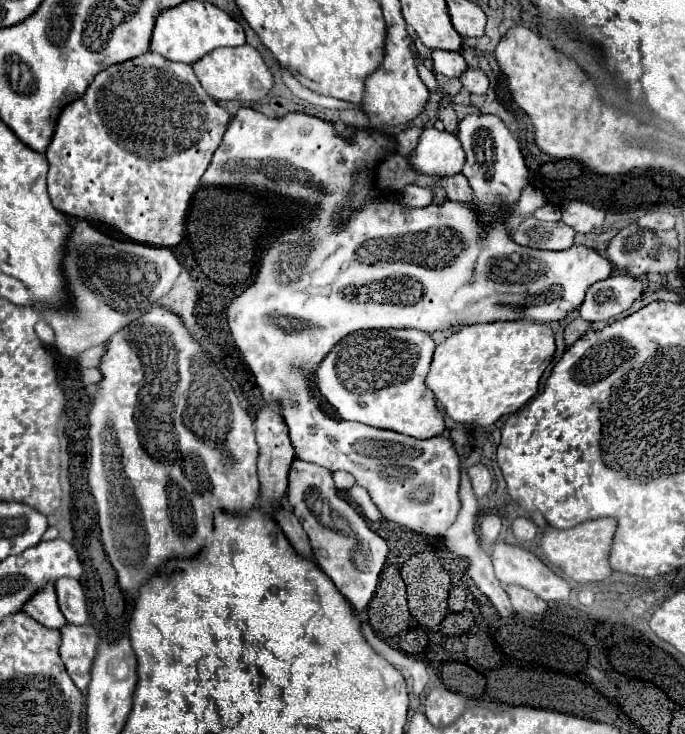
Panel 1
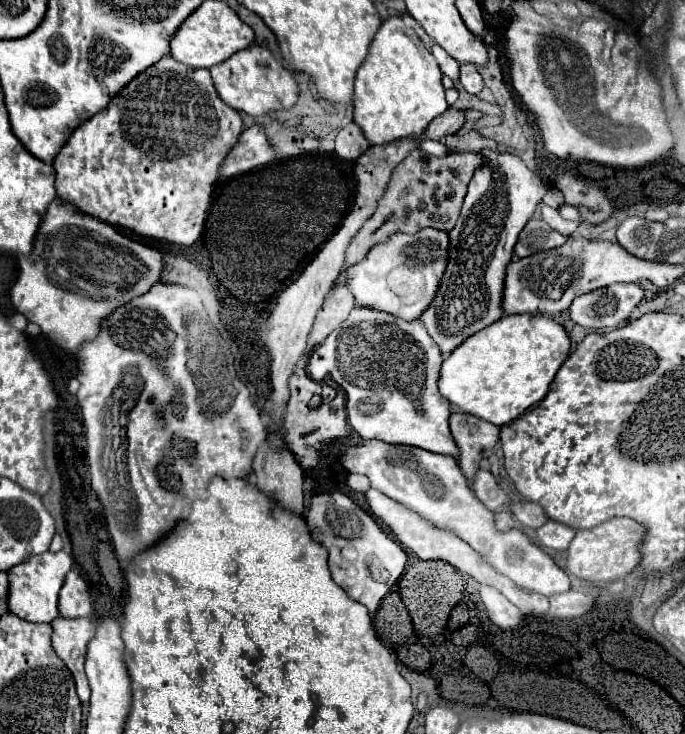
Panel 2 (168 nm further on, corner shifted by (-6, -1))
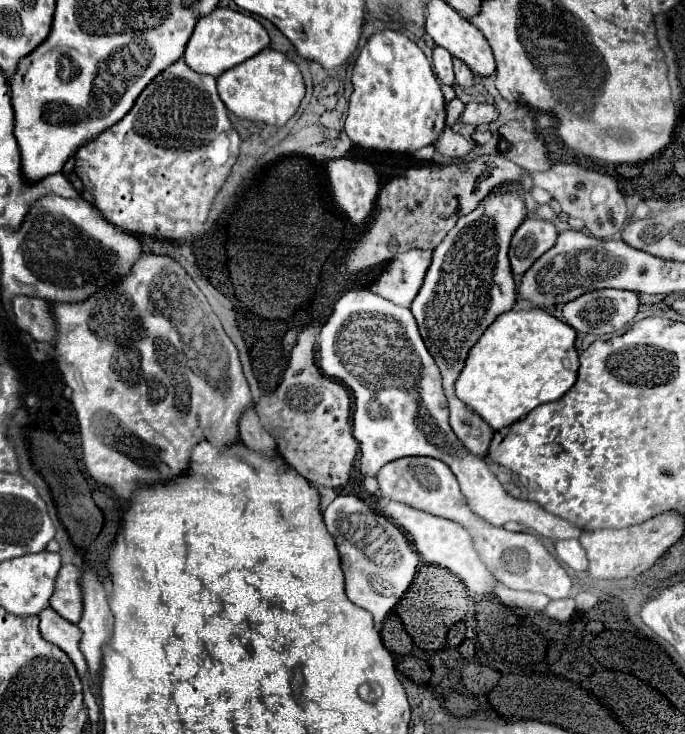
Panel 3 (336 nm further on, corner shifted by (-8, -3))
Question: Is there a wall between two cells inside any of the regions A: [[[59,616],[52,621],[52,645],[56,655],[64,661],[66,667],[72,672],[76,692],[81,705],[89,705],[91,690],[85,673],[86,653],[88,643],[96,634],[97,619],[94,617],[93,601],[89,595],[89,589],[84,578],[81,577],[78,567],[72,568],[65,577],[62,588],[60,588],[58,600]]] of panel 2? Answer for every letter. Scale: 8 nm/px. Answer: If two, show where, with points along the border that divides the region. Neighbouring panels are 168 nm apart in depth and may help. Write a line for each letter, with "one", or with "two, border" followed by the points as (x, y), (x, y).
A: two, border (59, 616), (65, 618), (93, 617)

